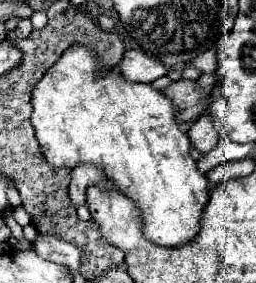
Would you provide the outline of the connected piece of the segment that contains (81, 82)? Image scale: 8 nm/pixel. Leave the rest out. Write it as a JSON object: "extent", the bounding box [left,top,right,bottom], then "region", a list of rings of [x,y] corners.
{"extent":[32,45,208,247],"region":[[[72,45],[66,49],[66,53],[60,55],[58,63],[54,63],[44,75],[42,79],[34,85],[32,89],[32,127],[36,131],[36,139],[40,143],[40,149],[46,157],[46,161],[52,165],[52,167],[76,167],[80,163],[96,163],[104,175],[114,183],[116,189],[120,189],[122,193],[130,195],[132,201],[136,201],[136,205],[140,207],[142,211],[142,221],[144,221],[144,235],[146,239],[150,239],[152,243],[156,245],[162,245],[162,247],[176,247],[176,245],[184,245],[188,243],[196,231],[200,229],[200,215],[208,203],[208,181],[206,181],[206,175],[198,171],[198,165],[196,161],[190,157],[190,149],[192,149],[192,143],[190,143],[190,137],[180,129],[180,121],[176,119],[176,113],[174,113],[174,105],[168,97],[164,97],[164,93],[156,91],[152,85],[144,85],[144,83],[130,83],[126,81],[122,75],[114,73],[114,71],[102,71],[100,65],[98,65],[98,57],[94,55],[94,49],[88,49],[84,45]]]}

